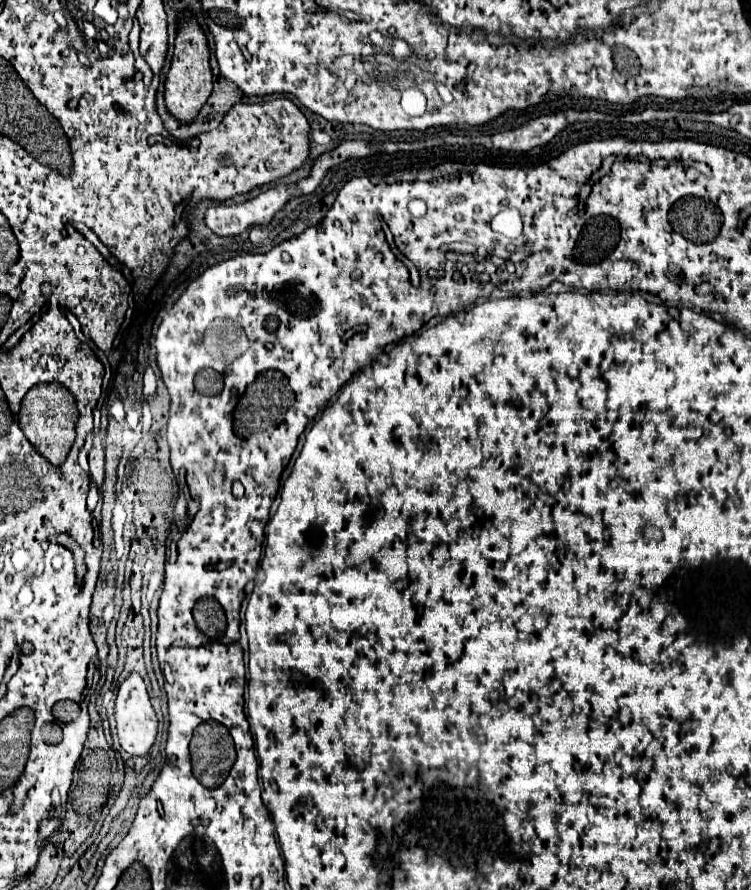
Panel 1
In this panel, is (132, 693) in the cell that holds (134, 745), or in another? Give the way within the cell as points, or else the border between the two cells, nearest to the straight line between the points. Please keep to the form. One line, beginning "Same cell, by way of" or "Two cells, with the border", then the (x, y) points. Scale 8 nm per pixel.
Same cell, by way of (132, 719)

